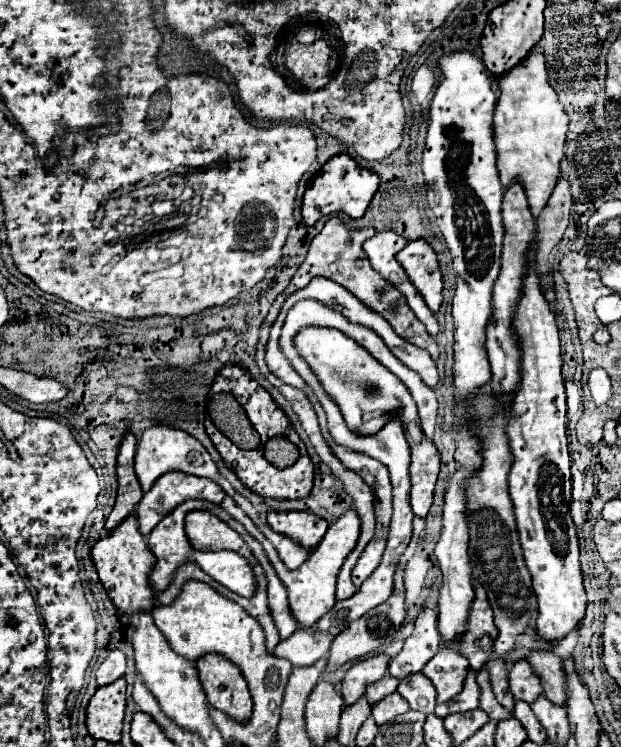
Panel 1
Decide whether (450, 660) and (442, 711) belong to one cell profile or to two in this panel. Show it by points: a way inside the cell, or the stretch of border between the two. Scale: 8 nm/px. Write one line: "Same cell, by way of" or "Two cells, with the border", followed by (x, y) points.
Two cells, with the border (436, 705), (449, 703), (449, 700), (452, 700), (457, 694), (461, 693), (470, 669)

